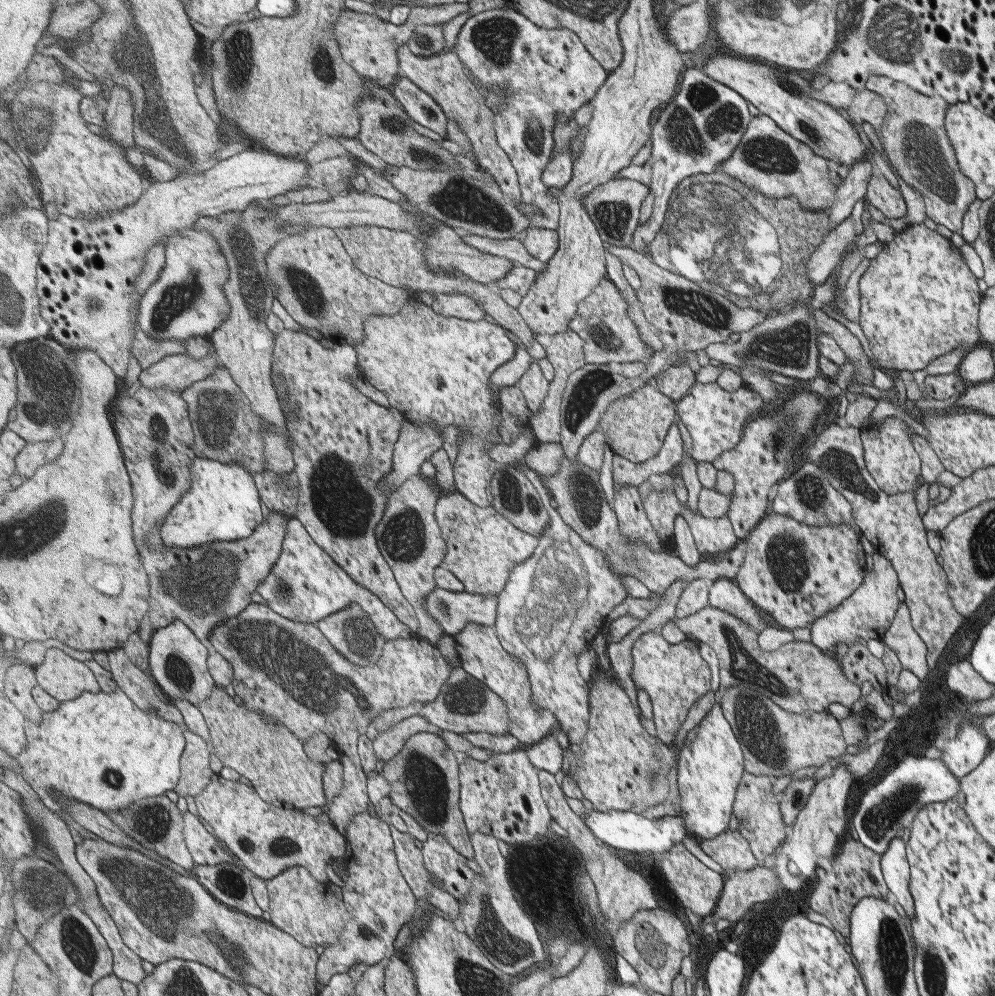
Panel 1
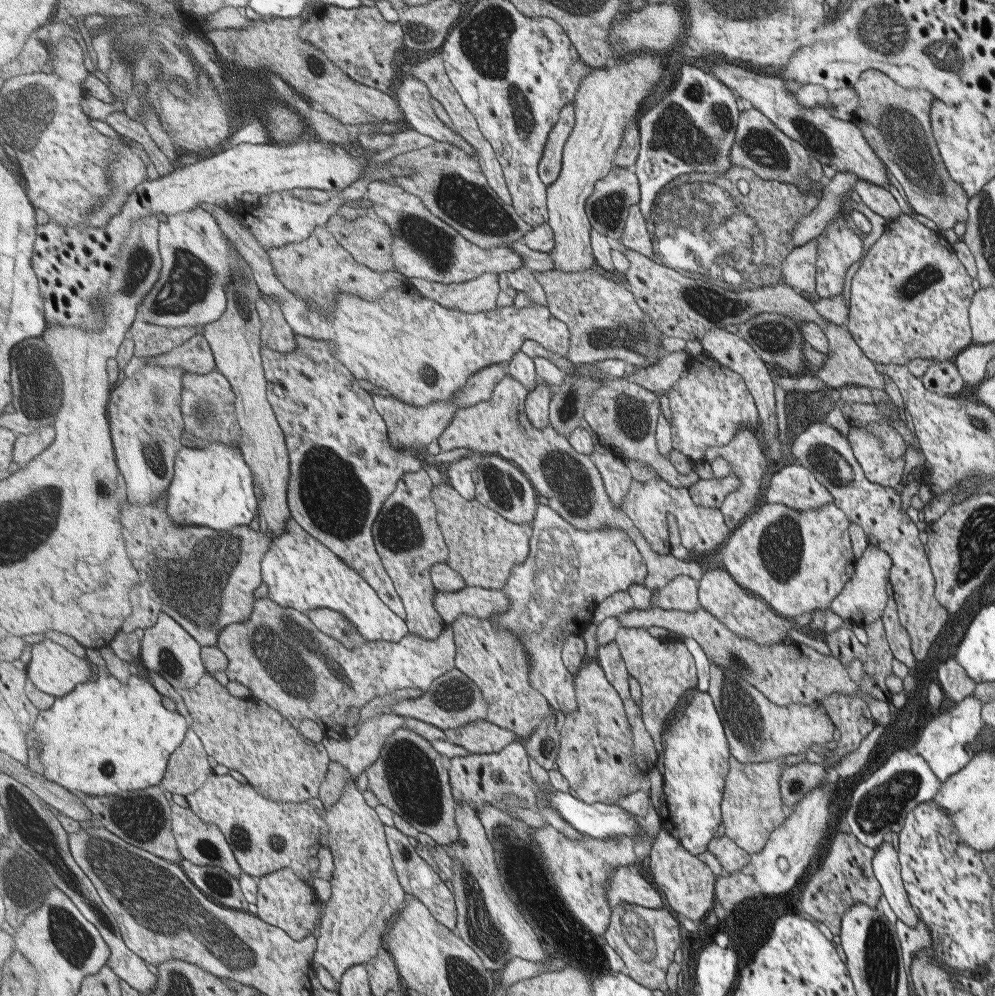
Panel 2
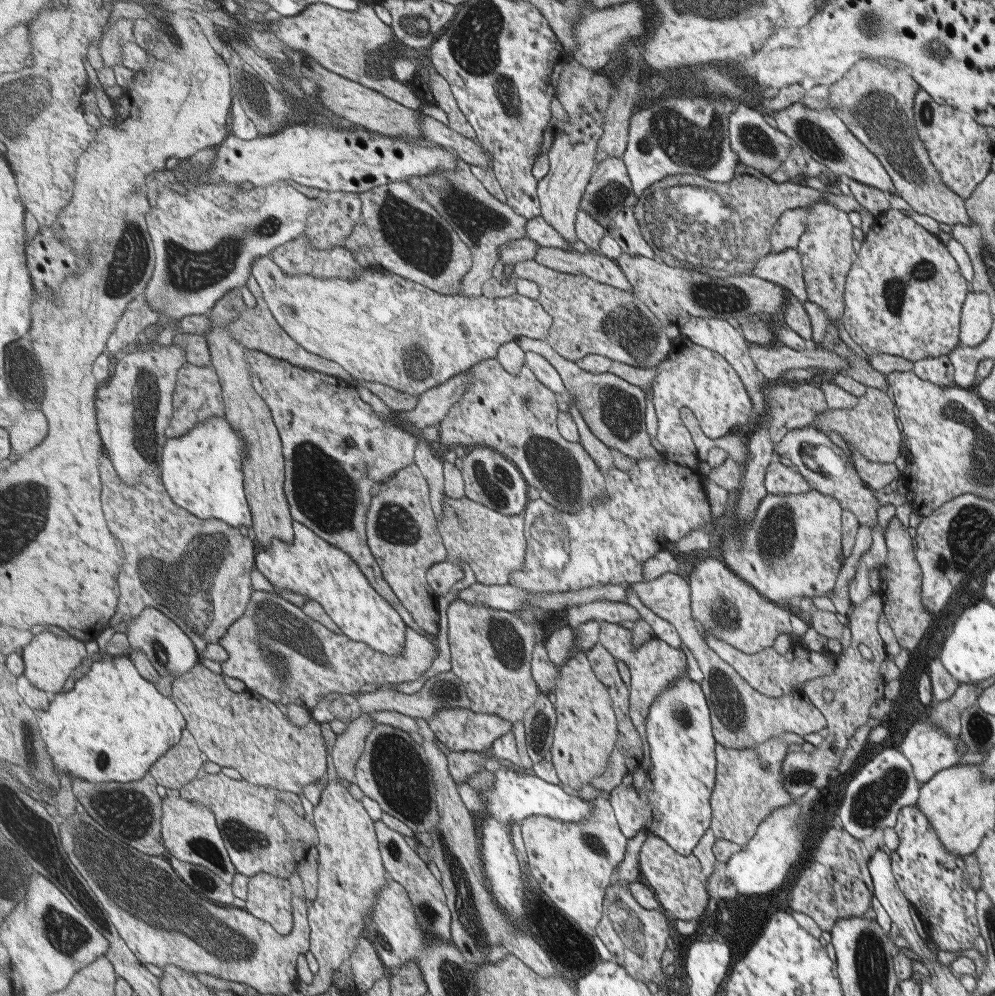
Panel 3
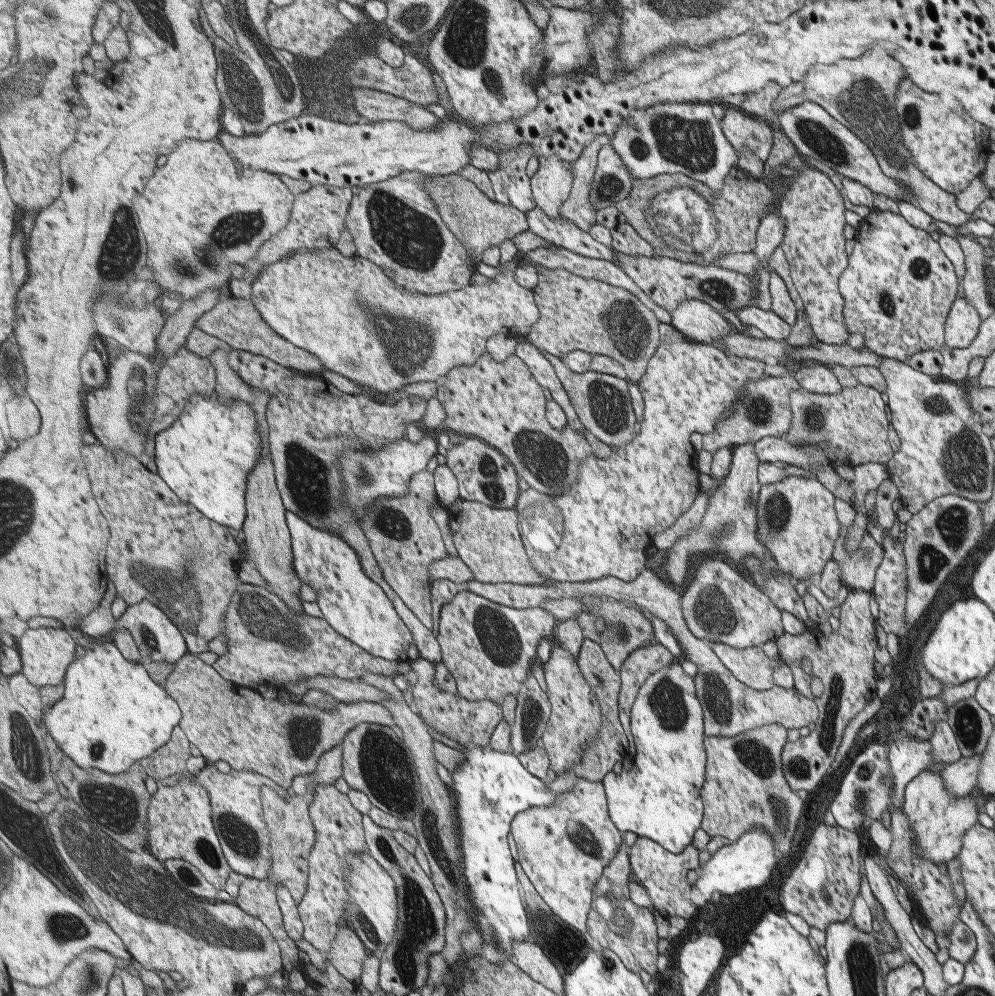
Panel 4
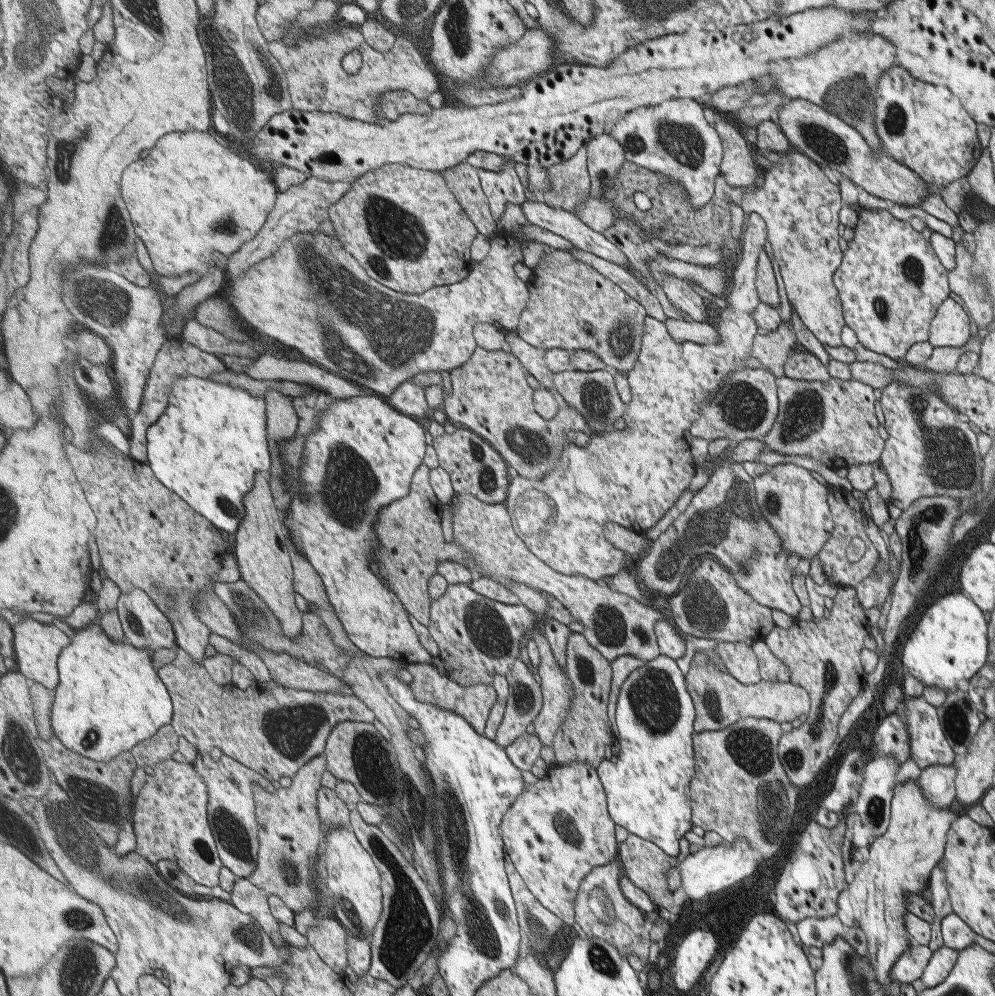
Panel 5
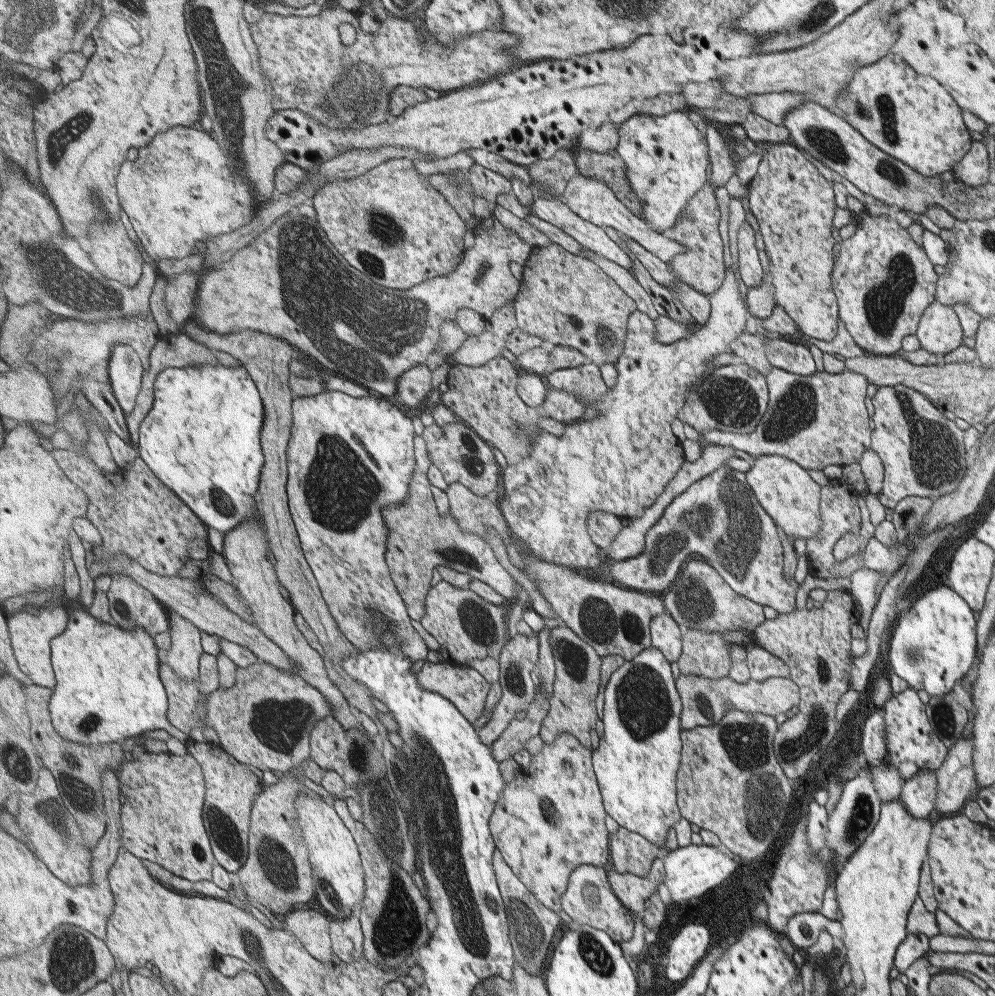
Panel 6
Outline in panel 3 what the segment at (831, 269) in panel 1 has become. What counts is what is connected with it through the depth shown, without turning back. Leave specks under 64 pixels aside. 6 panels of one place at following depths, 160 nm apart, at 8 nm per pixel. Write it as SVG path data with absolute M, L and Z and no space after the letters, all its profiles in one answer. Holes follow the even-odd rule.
M795 248L766 253L757 259L751 274L784 287L800 303L808 300L801 257Z

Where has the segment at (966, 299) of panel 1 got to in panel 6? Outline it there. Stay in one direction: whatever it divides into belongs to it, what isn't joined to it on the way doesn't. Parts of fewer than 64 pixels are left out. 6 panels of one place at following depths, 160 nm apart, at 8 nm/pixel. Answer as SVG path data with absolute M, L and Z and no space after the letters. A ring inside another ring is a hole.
M861 212L858 227L847 238L841 238L838 259L835 260L831 280L838 300L838 318L855 344L866 354L893 355L901 351L904 336L914 335L921 316L935 301L937 267L922 246L917 246L905 228L893 222L892 215L870 216Z

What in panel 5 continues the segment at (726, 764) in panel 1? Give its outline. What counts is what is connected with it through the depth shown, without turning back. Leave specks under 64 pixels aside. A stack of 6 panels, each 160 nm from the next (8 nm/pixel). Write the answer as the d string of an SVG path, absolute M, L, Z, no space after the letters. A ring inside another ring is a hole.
M658 654L653 660L647 660L643 663L643 666L636 668L635 672L632 672L631 677L625 681L625 685L621 687L621 694L619 697L617 707L617 728L619 736L617 736L617 744L619 744L620 751L617 755L613 755L611 759L604 760L598 768L600 779L603 780L603 786L607 789L608 807L611 811L611 816L615 820L616 824L626 829L629 833L635 834L643 840L652 842L655 846L658 846L665 854L675 857L679 852L679 839L689 828L691 828L692 822L692 800L690 795L690 783L692 777L695 775L695 760L696 753L694 745L692 744L693 735L695 734L692 729L693 721L695 718L695 709L687 690L685 690L685 682L683 682L683 674L677 670L675 662L668 656Z

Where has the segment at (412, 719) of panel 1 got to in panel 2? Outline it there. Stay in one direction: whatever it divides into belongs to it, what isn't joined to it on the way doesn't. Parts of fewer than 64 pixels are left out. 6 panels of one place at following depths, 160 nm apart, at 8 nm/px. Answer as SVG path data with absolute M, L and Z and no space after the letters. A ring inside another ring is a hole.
M381 713L359 726L354 737L341 741L327 738L323 744L332 760L346 766L355 778L378 759L392 733L405 726L406 717Z

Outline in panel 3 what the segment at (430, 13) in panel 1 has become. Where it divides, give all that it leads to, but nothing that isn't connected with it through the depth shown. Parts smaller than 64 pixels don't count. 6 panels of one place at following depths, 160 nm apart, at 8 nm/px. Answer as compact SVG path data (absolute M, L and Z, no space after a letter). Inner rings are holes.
M323 2L310 4L297 16L281 16L277 22L279 32L274 37L289 48L311 55L330 72L348 80L359 82L368 88L383 93L381 80L374 80L371 66L373 54L393 40L394 30L383 22L374 7L362 2L356 11L345 11Z

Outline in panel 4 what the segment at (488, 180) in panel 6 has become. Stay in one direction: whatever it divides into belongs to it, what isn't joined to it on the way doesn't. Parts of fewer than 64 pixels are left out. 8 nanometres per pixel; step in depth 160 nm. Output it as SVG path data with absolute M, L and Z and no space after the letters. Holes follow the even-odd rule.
M524 144L511 150L500 150L498 155L499 168L487 171L487 174L499 202L529 213L538 207L532 191L532 177L527 174L529 161L534 156L533 148Z

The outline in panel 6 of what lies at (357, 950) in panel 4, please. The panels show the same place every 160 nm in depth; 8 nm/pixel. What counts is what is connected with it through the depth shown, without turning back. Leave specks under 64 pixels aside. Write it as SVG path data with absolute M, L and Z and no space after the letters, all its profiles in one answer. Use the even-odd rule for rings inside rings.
M300 907L289 912L282 922L293 931L304 947L321 962L333 964L335 956L331 938L331 917L317 910Z

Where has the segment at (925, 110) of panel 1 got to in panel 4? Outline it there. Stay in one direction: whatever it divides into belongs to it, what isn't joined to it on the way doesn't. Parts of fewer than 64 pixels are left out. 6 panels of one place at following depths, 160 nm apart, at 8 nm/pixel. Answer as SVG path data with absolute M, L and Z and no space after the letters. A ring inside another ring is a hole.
M874 44L857 59L843 59L831 65L811 66L803 81L799 81L802 98L821 105L831 117L845 125L851 133L857 134L857 137L873 150L882 172L902 186L910 188L915 207L929 215L932 220L945 225L965 224L971 220L971 216L962 212L955 204L955 194L939 188L924 175L924 172L916 167L911 151L903 144L901 130L896 125L895 89L898 88L899 81L906 78L906 74L901 70L902 65L885 52L885 49Z

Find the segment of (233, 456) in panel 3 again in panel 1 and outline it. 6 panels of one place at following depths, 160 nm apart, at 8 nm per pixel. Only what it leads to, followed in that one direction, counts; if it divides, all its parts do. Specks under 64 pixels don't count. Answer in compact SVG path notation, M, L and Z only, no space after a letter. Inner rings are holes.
M196 457L190 469L192 487L173 507L161 525L167 546L195 549L215 541L249 539L258 526L266 522L254 475L236 462L219 462Z

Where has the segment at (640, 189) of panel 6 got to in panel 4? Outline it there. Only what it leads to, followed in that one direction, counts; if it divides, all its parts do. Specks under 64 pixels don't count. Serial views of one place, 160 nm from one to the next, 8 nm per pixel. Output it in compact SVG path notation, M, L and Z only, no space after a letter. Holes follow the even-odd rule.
M707 103L655 104L645 110L635 110L615 132L612 146L634 178L681 173L707 185L714 192L713 196L718 194L738 160L737 152L729 139L723 138L719 120L715 120Z

